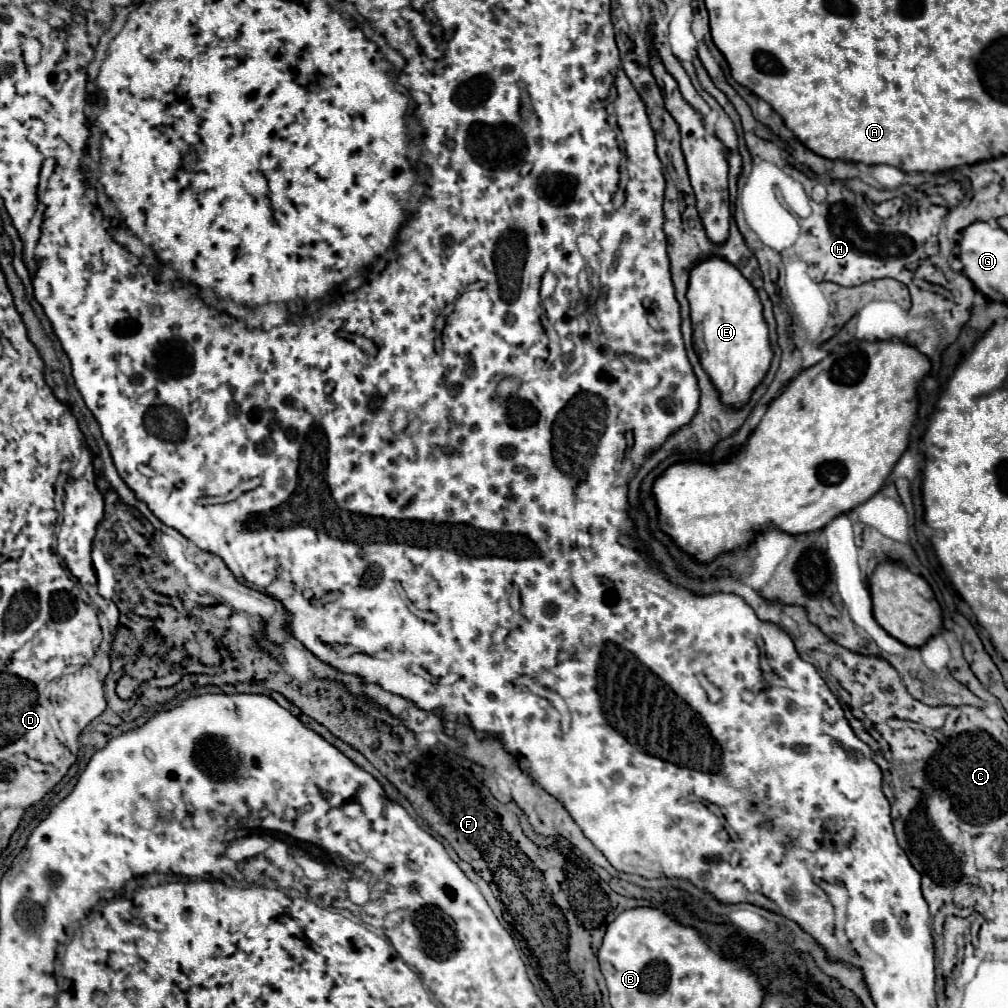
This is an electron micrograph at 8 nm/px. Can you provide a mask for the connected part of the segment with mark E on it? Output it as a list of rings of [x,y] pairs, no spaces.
[[[711,257],[703,263],[699,263],[691,271],[689,279],[689,291],[687,299],[691,305],[691,323],[693,323],[693,347],[697,349],[699,361],[705,369],[705,373],[711,377],[711,383],[715,389],[719,389],[719,399],[729,409],[741,409],[749,399],[753,389],[763,381],[769,363],[771,363],[771,347],[769,347],[769,329],[763,319],[763,305],[757,297],[757,291],[753,285],[727,261],[719,257]]]

